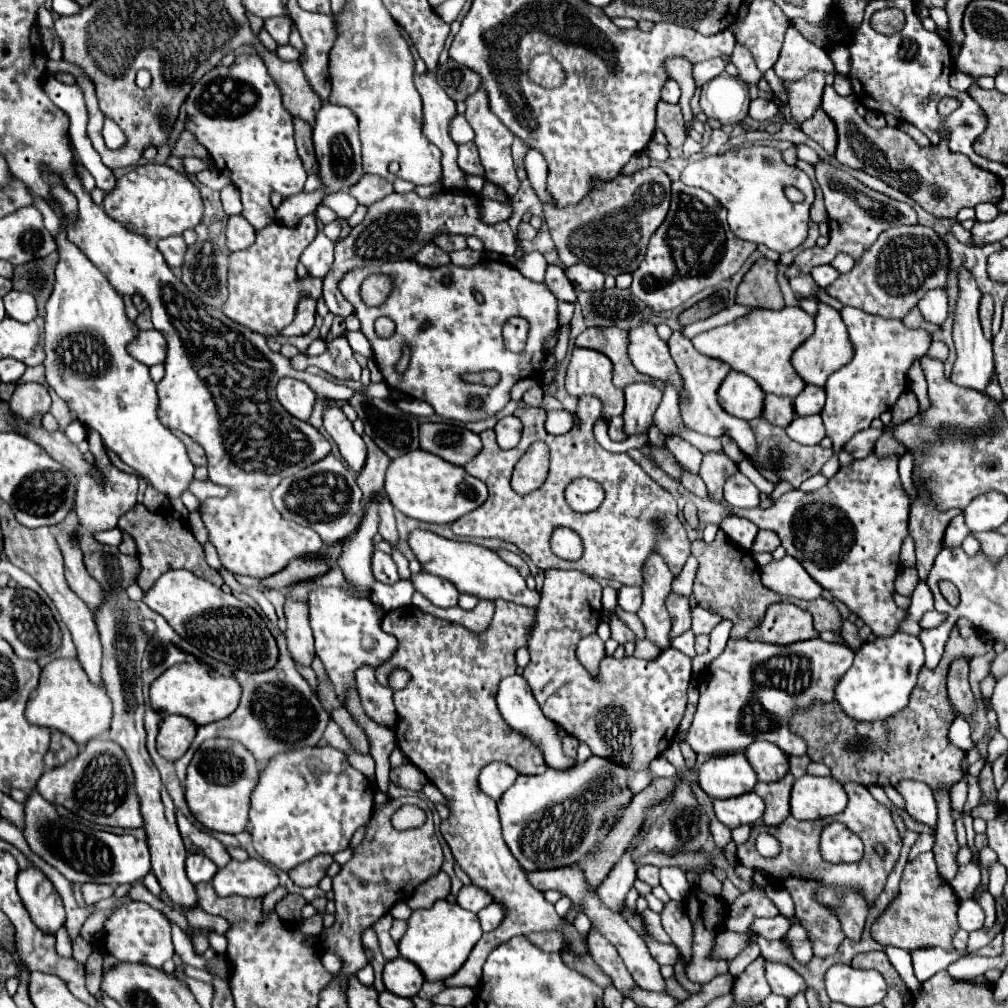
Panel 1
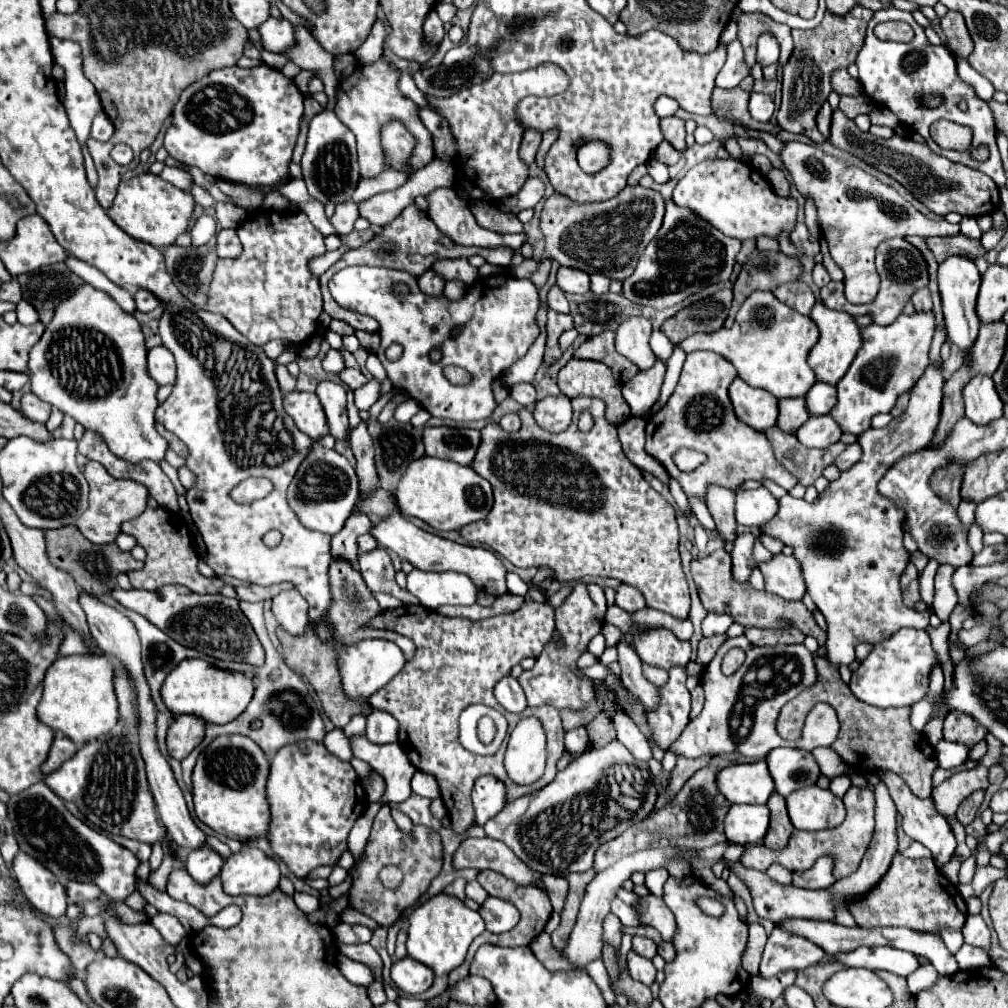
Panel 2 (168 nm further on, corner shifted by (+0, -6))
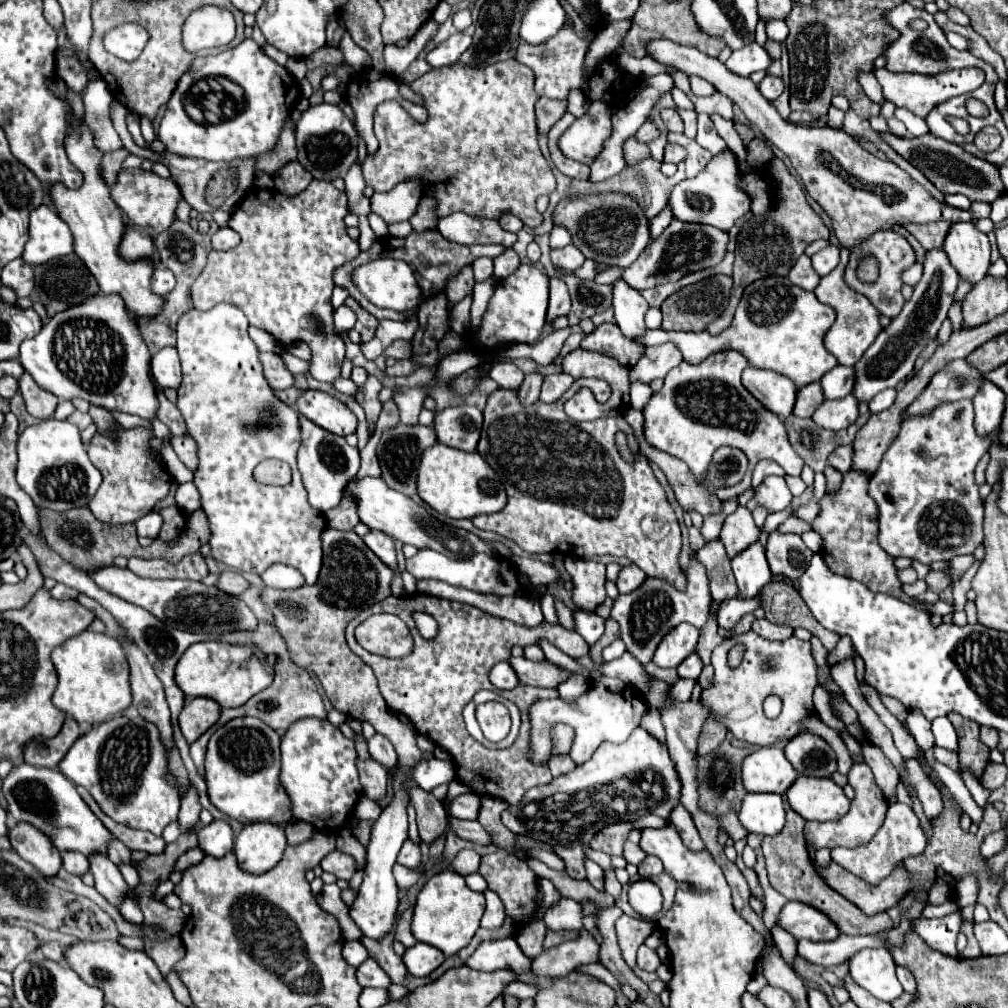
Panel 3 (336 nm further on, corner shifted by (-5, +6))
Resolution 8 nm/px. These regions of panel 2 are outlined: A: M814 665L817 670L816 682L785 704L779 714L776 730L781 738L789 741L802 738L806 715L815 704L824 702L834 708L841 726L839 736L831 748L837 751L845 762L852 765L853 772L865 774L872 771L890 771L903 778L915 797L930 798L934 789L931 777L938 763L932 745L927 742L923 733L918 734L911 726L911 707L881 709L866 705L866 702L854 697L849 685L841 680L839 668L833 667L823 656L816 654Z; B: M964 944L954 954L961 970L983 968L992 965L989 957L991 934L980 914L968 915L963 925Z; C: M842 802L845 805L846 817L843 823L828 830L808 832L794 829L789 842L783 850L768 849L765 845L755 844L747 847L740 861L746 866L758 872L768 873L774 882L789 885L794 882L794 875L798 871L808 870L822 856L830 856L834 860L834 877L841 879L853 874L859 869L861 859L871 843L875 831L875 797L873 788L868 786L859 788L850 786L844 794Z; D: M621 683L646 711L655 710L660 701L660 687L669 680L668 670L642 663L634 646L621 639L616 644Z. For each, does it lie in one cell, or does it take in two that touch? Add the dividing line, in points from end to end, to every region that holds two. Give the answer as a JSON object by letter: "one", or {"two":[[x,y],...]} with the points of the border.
{"A":"one","B":{"two":[[964,944],[968,943],[975,946],[988,956]]},"C":{"two":[[767,871],[773,863],[778,863],[788,869],[793,875]]},"D":{"two":[[642,663],[642,673],[659,687]]}}

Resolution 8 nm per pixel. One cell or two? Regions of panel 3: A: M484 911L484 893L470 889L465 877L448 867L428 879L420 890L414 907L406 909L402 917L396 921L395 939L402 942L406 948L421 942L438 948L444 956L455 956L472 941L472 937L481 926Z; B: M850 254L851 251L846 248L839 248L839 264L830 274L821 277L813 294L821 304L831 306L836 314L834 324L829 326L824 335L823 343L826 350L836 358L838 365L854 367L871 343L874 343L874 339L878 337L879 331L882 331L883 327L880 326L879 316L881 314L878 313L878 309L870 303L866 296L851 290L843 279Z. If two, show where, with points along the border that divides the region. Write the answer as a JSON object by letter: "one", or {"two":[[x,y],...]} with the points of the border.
{"A":{"two":[[413,907],[410,930],[417,941]]},"B":"one"}

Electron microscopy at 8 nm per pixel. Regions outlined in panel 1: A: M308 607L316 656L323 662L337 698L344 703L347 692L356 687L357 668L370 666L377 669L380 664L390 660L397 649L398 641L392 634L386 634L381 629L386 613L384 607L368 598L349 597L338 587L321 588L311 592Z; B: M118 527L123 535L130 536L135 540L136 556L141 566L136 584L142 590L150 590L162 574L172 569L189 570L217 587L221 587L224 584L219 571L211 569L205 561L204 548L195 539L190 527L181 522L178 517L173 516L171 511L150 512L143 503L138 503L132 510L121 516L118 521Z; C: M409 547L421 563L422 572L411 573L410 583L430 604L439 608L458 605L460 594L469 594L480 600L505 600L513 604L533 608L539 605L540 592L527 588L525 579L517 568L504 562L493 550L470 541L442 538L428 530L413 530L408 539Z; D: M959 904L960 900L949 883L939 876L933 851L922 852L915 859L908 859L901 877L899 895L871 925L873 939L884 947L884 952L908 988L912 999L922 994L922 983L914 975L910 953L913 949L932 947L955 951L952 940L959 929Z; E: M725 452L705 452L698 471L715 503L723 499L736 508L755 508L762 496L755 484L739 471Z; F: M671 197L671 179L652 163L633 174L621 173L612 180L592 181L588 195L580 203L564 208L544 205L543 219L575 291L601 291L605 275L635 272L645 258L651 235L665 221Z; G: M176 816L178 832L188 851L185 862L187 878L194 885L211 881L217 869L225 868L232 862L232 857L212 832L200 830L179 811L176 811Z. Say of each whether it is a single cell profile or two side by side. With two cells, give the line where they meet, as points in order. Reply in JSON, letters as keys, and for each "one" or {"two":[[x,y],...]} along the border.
{"A":"one","B":"one","C":{"two":[[423,571],[446,579],[460,593]]},"D":{"two":[[884,947],[894,946],[910,952]]},"E":{"two":[[739,472],[734,472],[724,482],[724,498]]},"F":{"two":[[565,268],[574,263],[581,262],[594,267],[604,275]]},"G":{"two":[[188,853],[203,853],[218,868]]}}

